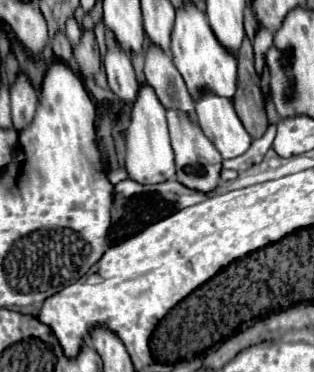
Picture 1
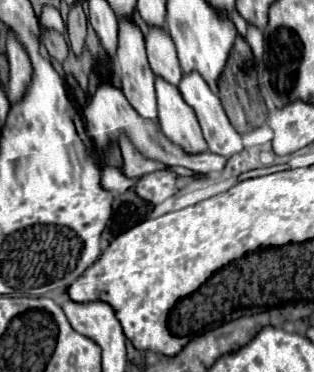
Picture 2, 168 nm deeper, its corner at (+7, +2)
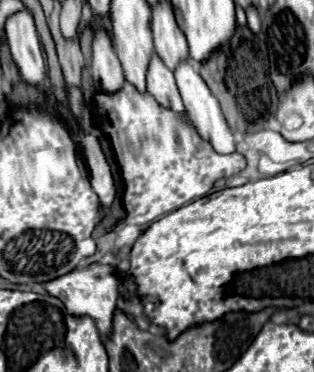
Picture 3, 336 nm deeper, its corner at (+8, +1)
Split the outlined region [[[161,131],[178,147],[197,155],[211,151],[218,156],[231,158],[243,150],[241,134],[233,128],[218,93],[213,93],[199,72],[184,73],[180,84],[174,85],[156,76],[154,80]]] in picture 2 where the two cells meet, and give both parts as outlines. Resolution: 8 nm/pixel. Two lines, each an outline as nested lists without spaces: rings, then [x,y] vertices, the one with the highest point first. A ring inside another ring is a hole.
[[[199,72],[184,73],[178,88],[185,103],[189,104],[190,108],[193,108],[193,111],[195,111],[198,124],[201,125],[203,138],[205,138],[208,146],[208,151],[228,159],[243,150],[244,144],[241,143],[241,134],[231,125],[218,93],[211,91],[211,88],[209,88],[209,85],[206,84]]]
[[[156,76],[154,86],[158,123],[167,139],[189,154],[197,155],[208,151],[195,111],[183,100],[178,85]]]

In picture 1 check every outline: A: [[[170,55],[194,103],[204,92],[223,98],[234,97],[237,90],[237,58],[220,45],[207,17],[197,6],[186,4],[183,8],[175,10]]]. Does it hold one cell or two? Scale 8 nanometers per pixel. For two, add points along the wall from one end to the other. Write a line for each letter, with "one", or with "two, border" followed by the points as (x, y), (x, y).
A: one

